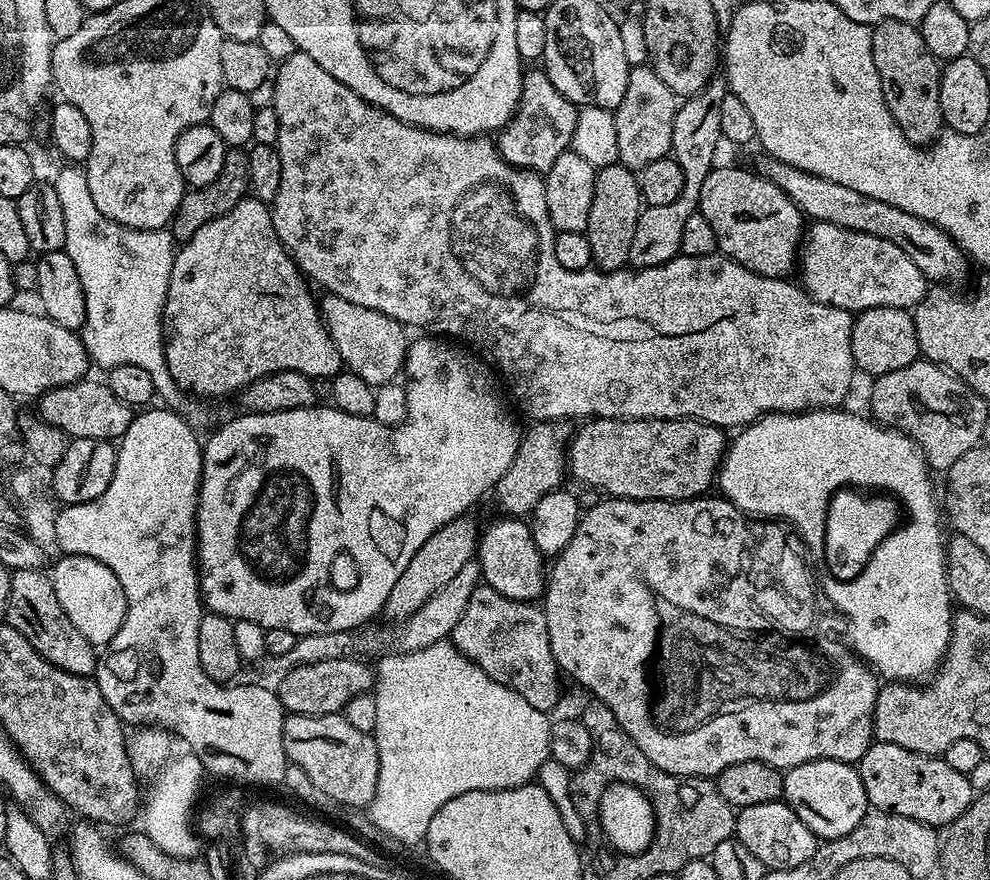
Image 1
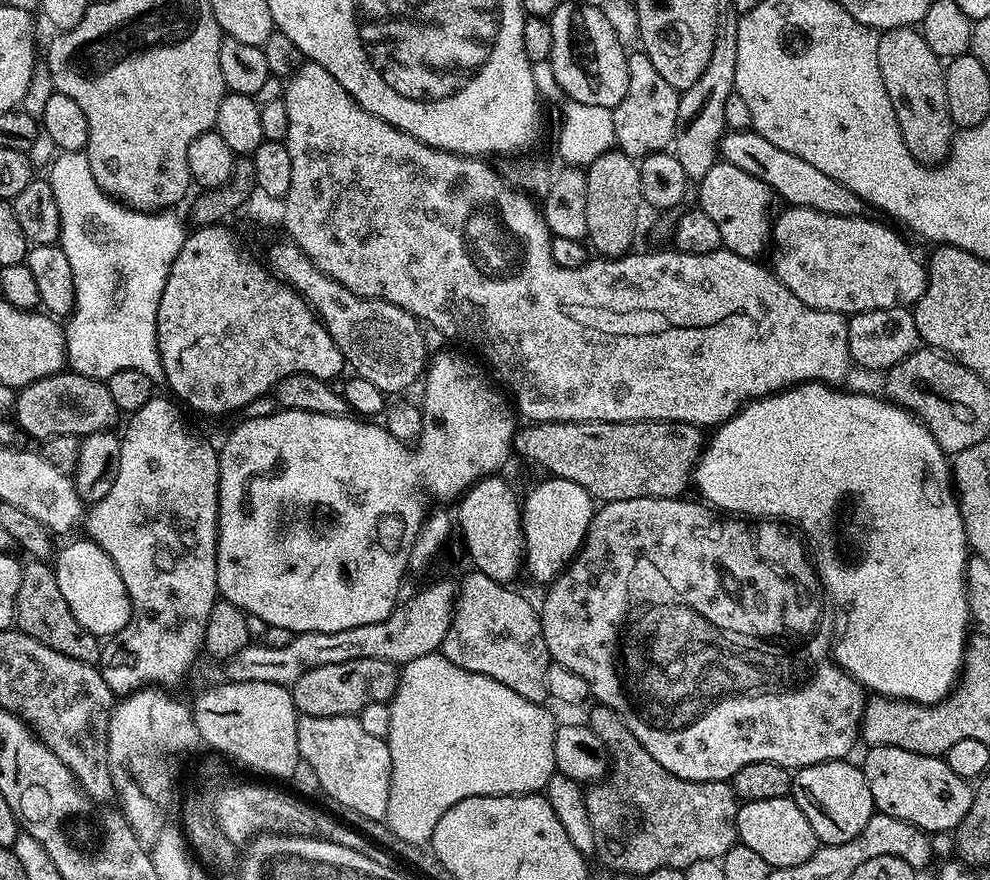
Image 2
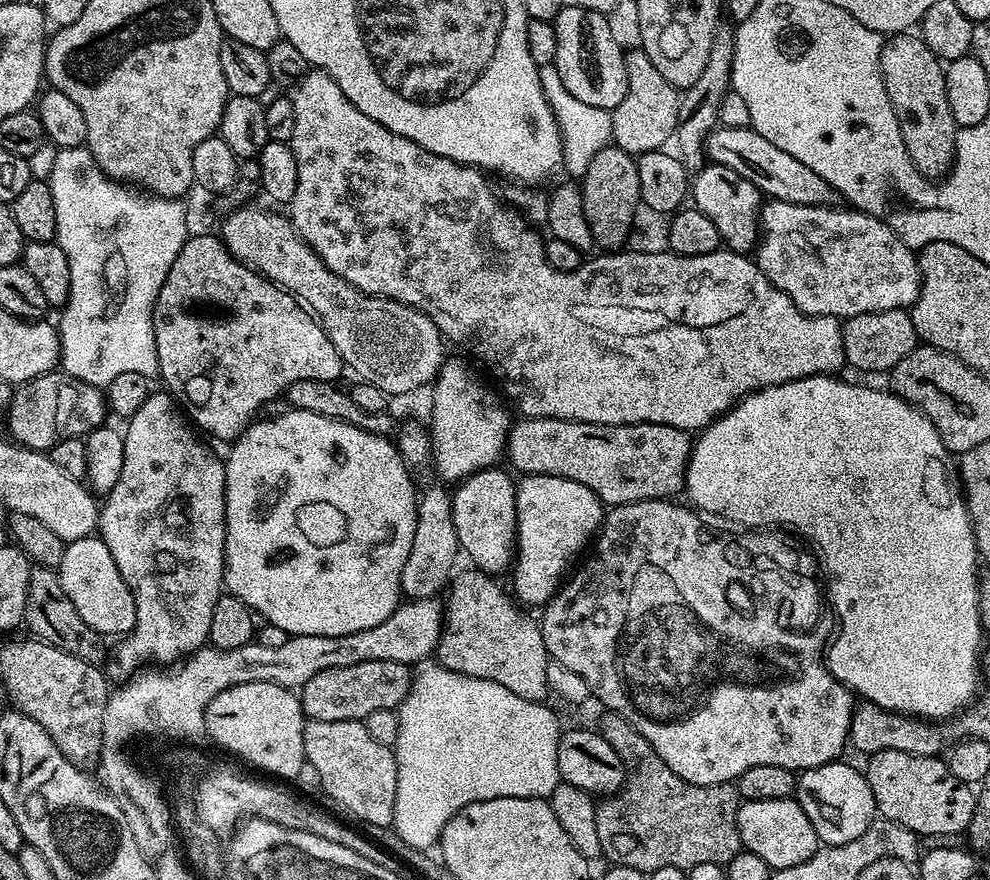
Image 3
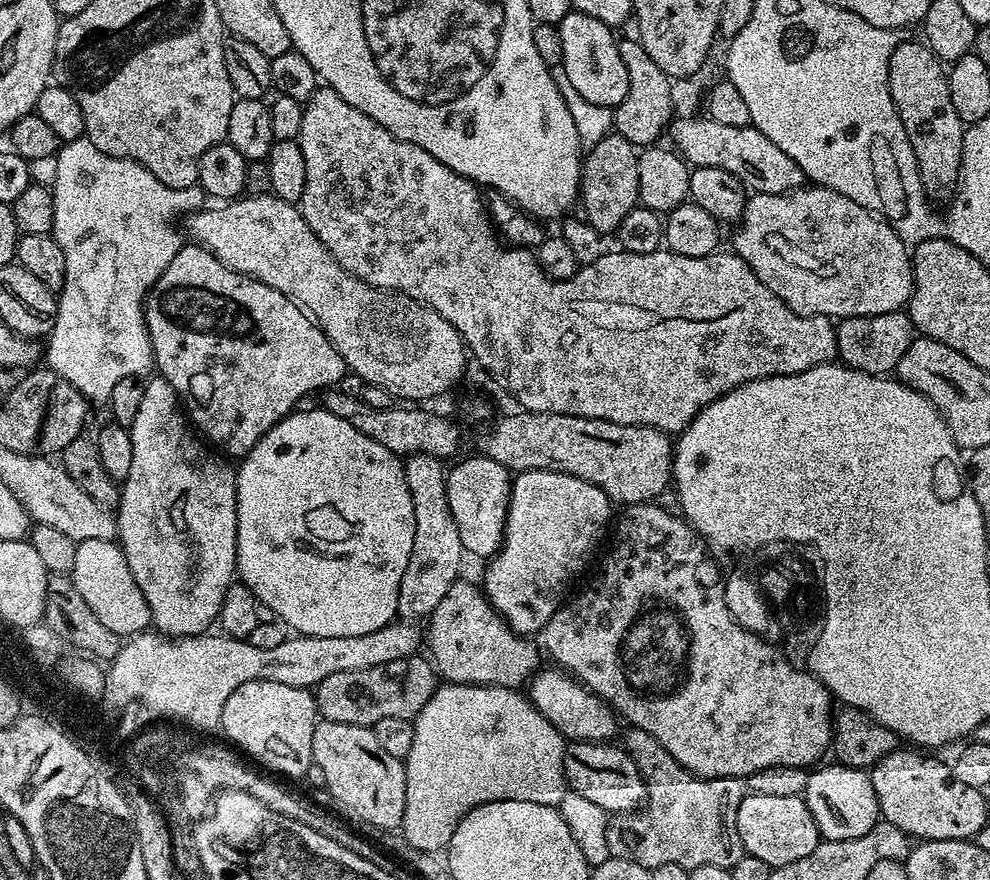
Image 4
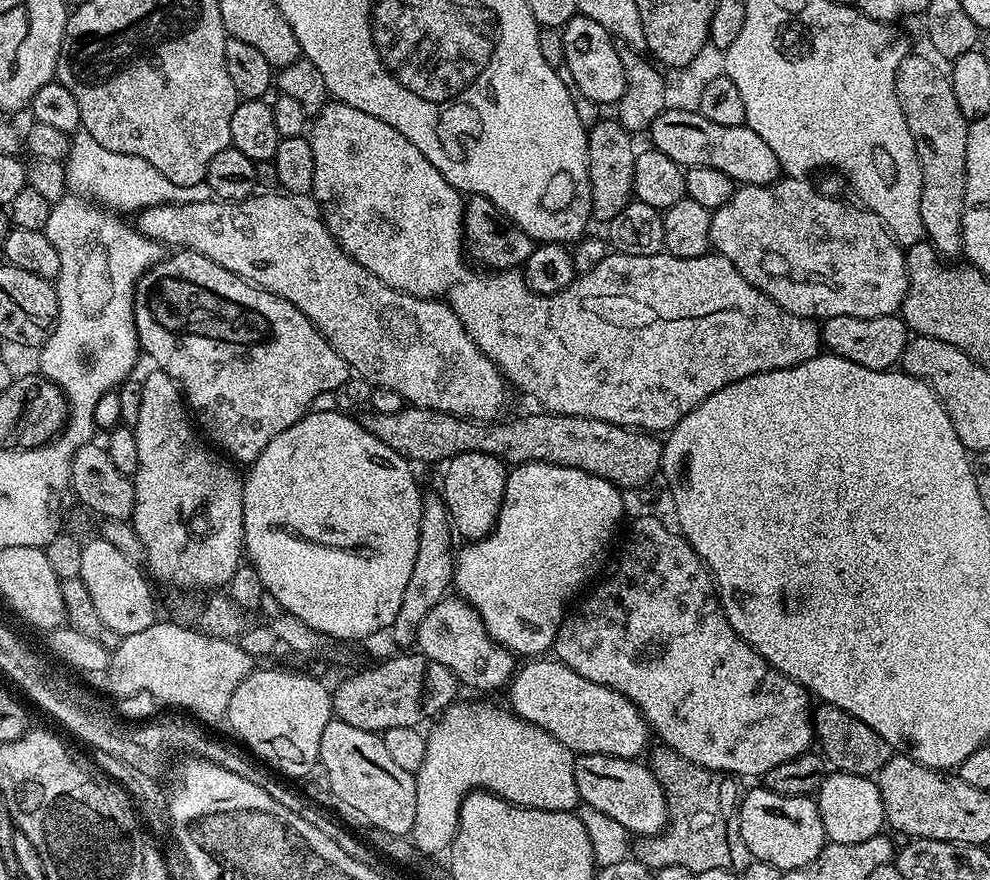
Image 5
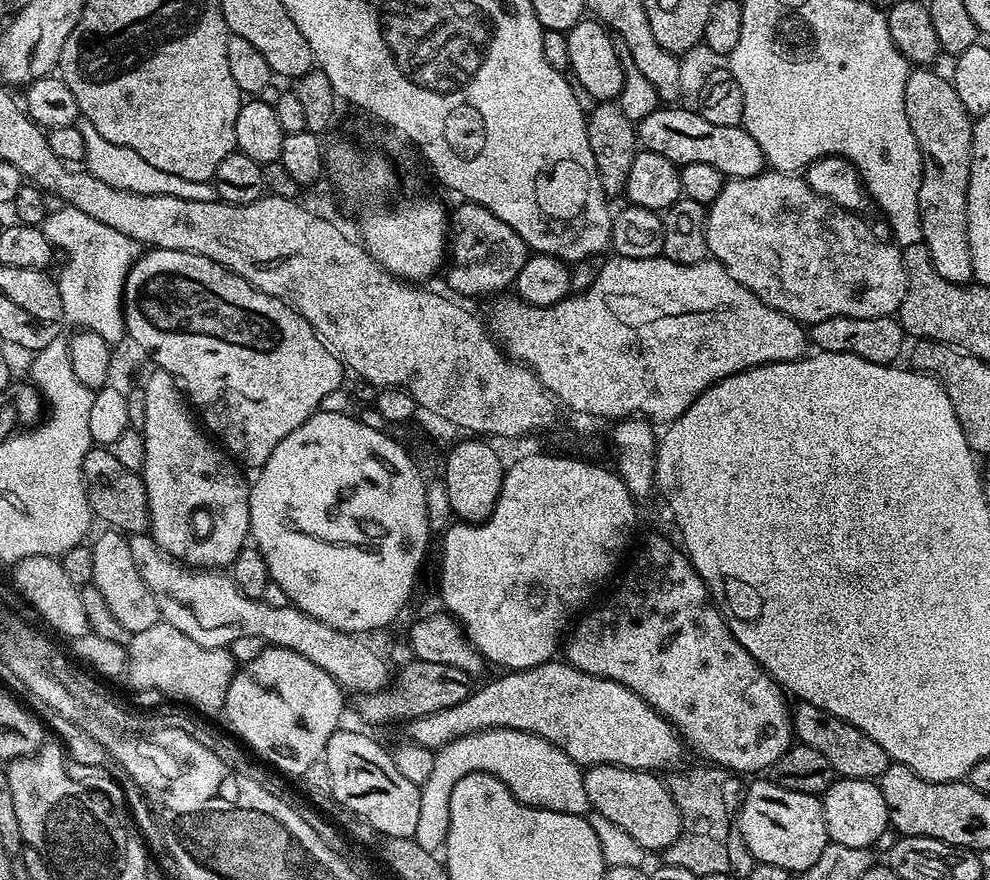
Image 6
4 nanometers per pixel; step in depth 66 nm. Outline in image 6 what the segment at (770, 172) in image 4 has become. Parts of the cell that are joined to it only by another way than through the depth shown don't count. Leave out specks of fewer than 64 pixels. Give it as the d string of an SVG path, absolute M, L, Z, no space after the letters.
M661 106L654 114L646 114L638 122L638 140L643 151L662 154L662 158L670 158L677 166L690 162L706 162L706 166L714 166L726 178L754 178L765 171L764 155L750 138L745 128L734 126L714 126L700 116L699 111L688 108L672 108L676 106Z

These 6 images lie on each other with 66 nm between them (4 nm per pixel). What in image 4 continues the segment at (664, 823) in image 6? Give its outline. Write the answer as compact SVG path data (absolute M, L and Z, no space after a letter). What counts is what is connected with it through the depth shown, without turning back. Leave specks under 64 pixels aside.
M573 740L564 749L564 773L571 791L602 806L609 814L637 811L645 803L648 787L636 763L623 747L599 740Z

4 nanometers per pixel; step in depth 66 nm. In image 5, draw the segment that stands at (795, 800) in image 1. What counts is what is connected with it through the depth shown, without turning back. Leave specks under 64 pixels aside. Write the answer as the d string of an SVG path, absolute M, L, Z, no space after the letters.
M832 770L820 783L814 799L820 811L825 837L831 843L866 842L866 838L881 835L882 829L885 827L882 794L878 790L875 779Z

